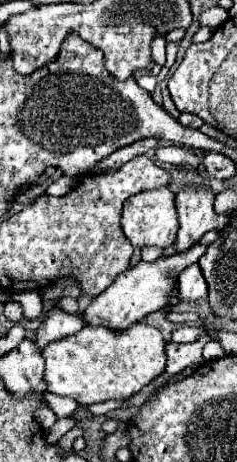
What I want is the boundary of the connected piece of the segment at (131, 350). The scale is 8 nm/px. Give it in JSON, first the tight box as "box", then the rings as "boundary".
{"box":[42,323,166,405],"boundary":[[[136,323],[122,333],[104,327],[82,327],[76,335],[48,345],[42,357],[46,359],[44,377],[50,385],[48,391],[60,397],[72,397],[78,405],[130,399],[166,367],[164,337],[156,327],[146,323]]]}

